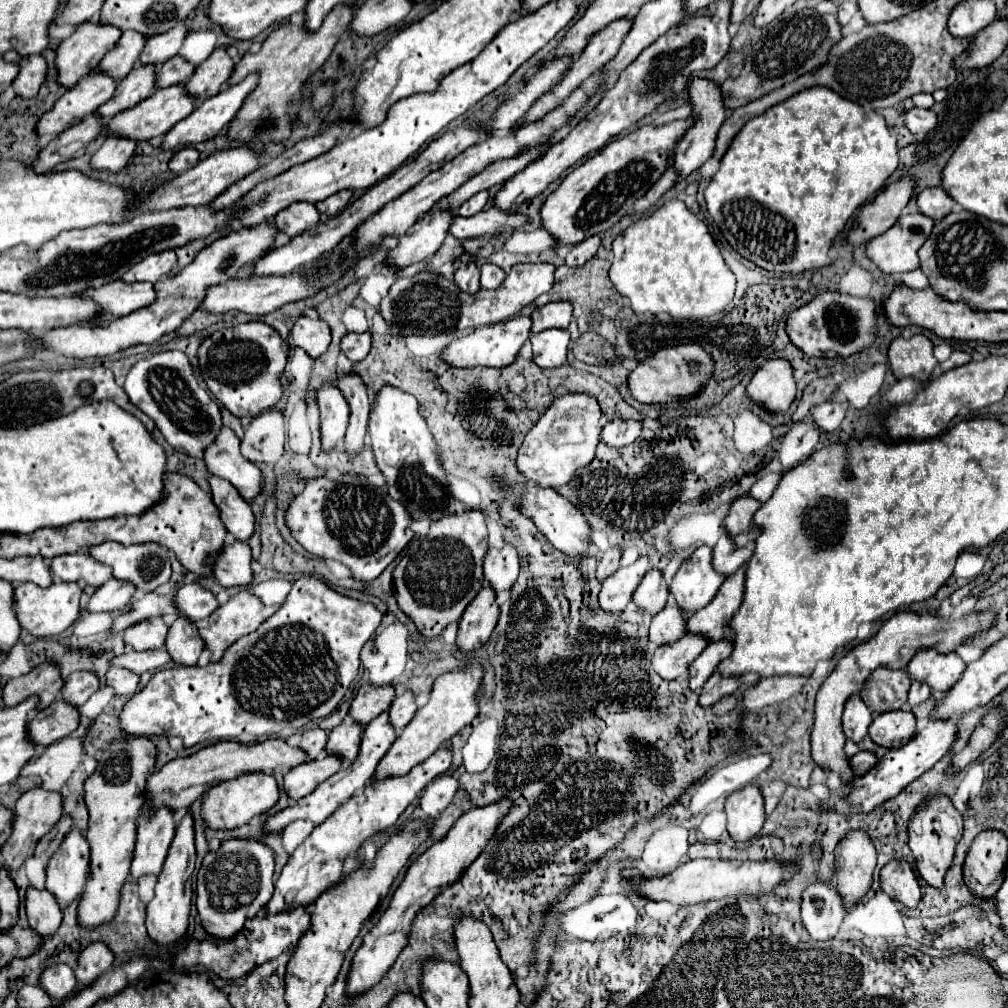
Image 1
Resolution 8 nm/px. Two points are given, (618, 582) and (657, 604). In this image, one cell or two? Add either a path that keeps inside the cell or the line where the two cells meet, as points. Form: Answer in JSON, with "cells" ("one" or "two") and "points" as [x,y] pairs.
{"cells":"two","points":[[633,601],[633,593],[636,591],[636,588],[638,588],[638,586],[640,585],[640,582],[644,579],[644,576],[650,571],[651,567]]}

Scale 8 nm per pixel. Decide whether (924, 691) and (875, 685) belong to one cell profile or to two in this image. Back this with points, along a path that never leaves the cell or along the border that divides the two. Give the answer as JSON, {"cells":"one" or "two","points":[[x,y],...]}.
{"cells":"two","points":[[908,708],[907,695],[911,686],[911,680]]}

